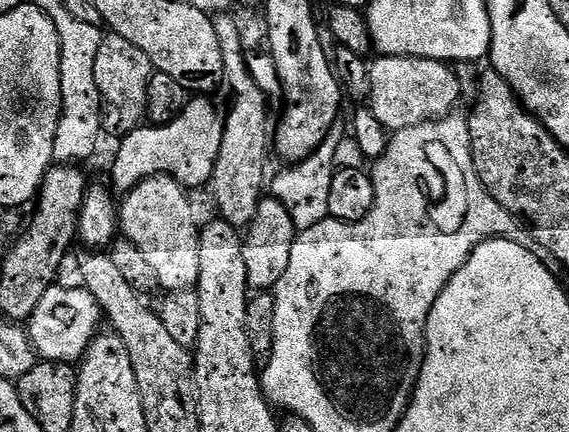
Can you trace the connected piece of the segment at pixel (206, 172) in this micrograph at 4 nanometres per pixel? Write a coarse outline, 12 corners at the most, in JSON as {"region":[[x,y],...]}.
{"region":[[192,98],[167,123],[118,140],[110,186],[168,174],[206,188],[224,116]]}

